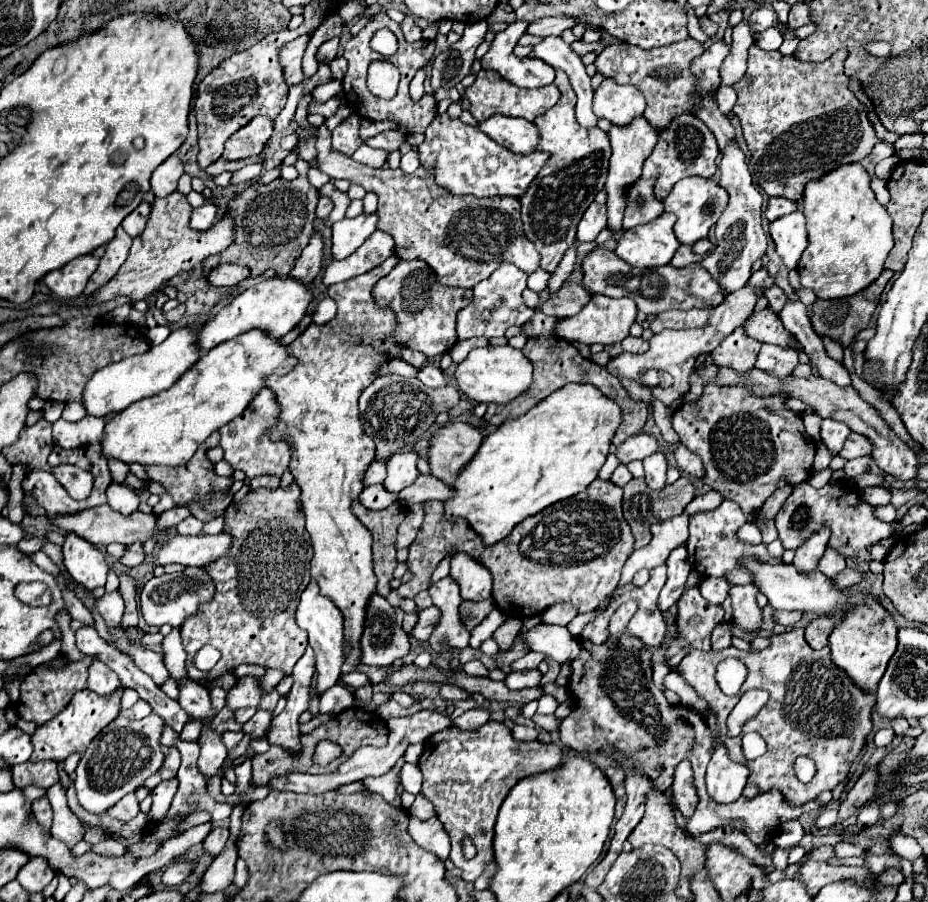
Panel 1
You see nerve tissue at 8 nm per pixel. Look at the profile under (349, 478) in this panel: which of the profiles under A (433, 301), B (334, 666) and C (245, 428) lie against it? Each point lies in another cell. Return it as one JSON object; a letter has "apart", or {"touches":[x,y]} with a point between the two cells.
{"A":{"touches":[389,307]},"B":{"touches":[342,616]},"C":{"touches":[278,423]}}

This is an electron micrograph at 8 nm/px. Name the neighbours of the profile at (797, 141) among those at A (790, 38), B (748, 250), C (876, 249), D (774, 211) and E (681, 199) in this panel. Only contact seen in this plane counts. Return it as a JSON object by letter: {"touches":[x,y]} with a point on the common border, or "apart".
{"A":{"touches":[784,54]},"B":{"touches":[752,177]},"C":{"touches":[825,173]},"D":{"touches":[785,197]},"E":"apart"}

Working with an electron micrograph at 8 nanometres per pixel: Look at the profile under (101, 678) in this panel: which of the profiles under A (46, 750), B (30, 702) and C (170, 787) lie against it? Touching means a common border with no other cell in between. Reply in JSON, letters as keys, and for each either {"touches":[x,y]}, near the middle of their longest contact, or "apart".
{"A":{"touches":[103,694]},"B":{"touches":[87,673]},"C":"apart"}

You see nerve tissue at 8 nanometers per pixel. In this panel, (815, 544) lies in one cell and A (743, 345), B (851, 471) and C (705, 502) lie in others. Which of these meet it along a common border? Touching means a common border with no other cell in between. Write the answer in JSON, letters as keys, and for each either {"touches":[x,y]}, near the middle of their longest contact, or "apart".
{"A":"apart","B":"apart","C":"apart"}

